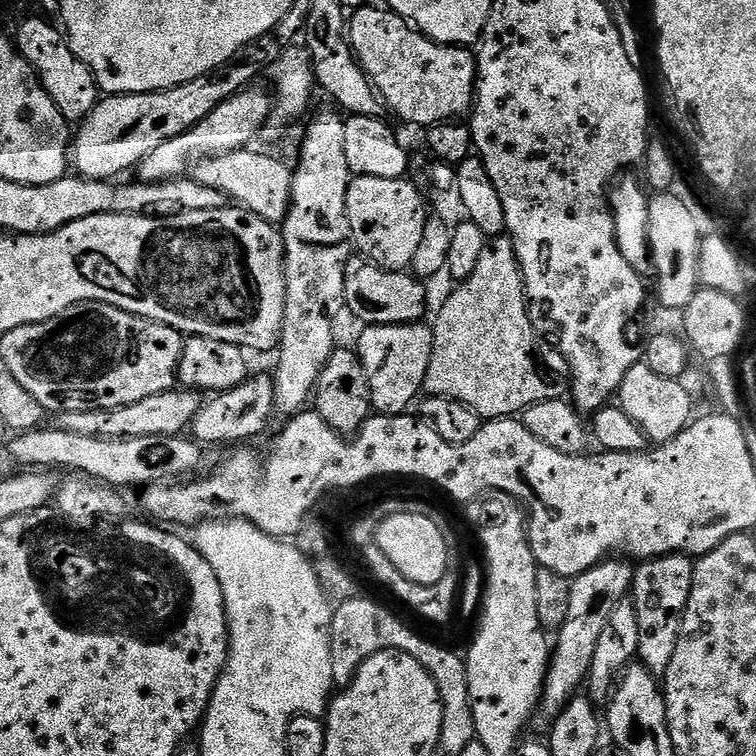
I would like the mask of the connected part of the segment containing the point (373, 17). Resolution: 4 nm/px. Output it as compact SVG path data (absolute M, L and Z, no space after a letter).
M384 6L355 9L348 22L348 40L387 111L397 112L406 123L431 126L452 122L473 107L478 60L467 47L429 40Z

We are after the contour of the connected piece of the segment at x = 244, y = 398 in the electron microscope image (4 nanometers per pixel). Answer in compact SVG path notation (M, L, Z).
M267 375L255 376L245 380L234 390L213 395L201 403L198 414L190 425L191 435L201 445L232 444L228 446L236 446L241 442L252 442L248 440L254 439L267 426L268 419L274 416L276 407L274 386Z

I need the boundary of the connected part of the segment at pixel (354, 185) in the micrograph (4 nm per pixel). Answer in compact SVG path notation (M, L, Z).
M355 177L348 186L346 210L350 218L352 242L359 255L390 272L411 269L418 242L422 242L426 213L419 190L408 178Z

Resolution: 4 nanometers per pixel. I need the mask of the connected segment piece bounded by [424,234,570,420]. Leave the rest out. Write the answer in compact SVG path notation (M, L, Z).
M507 234L486 240L478 266L445 298L431 329L434 346L430 354L430 370L426 370L424 379L424 392L429 396L457 400L470 406L481 418L498 420L515 417L539 400L559 400L569 391L569 377L563 371L547 368L540 361L541 337L528 313L524 276L520 273L520 263L516 261L512 238Z

